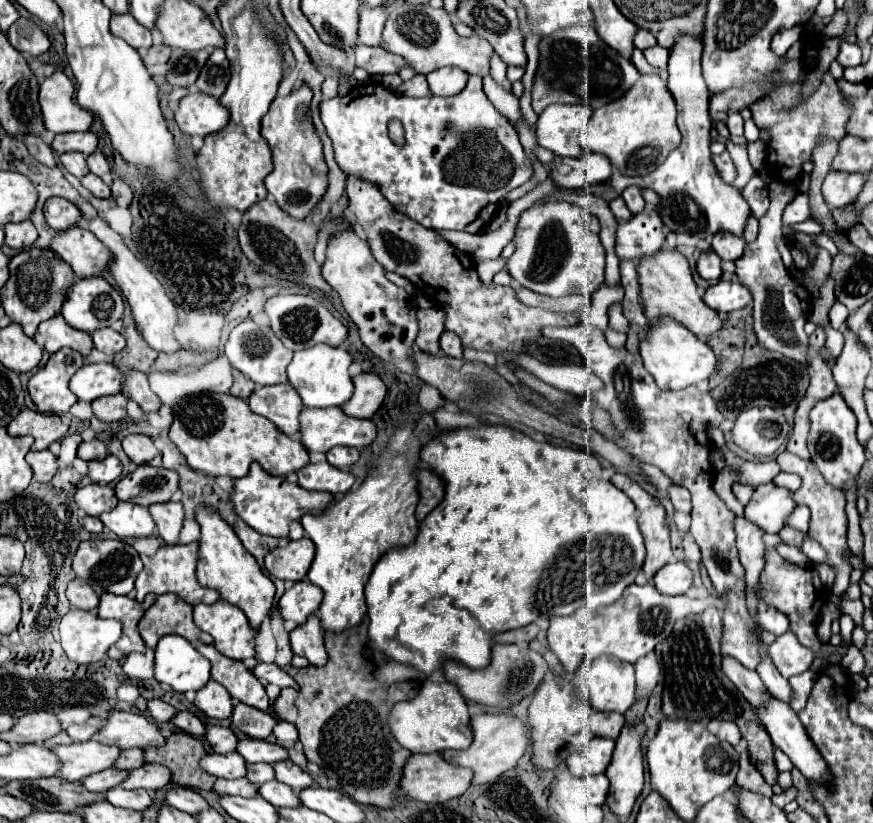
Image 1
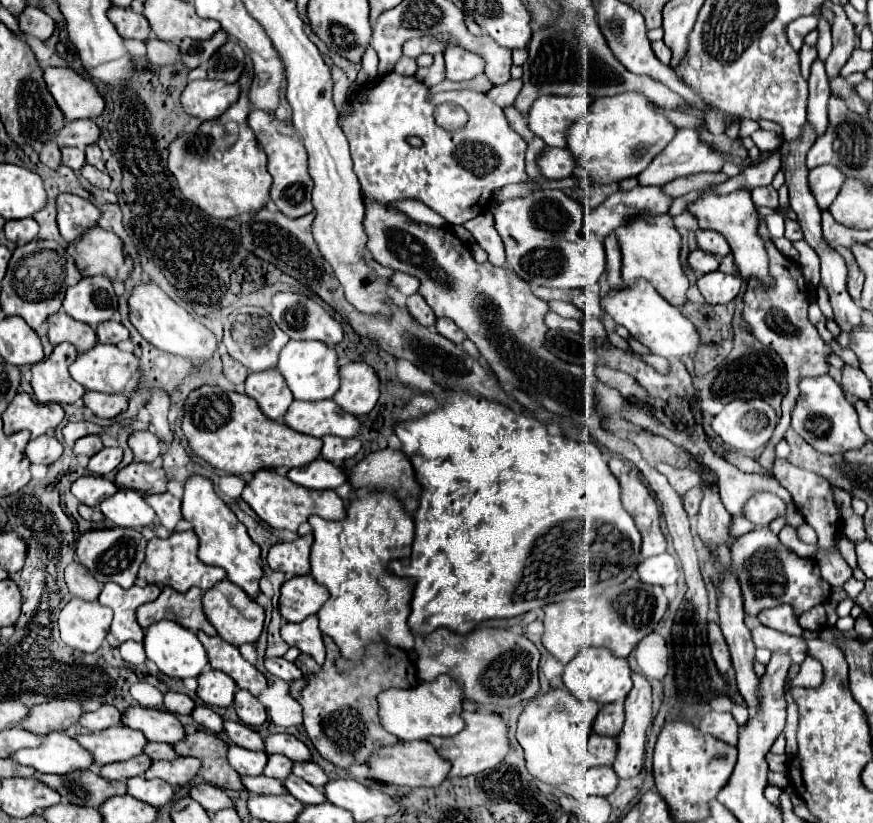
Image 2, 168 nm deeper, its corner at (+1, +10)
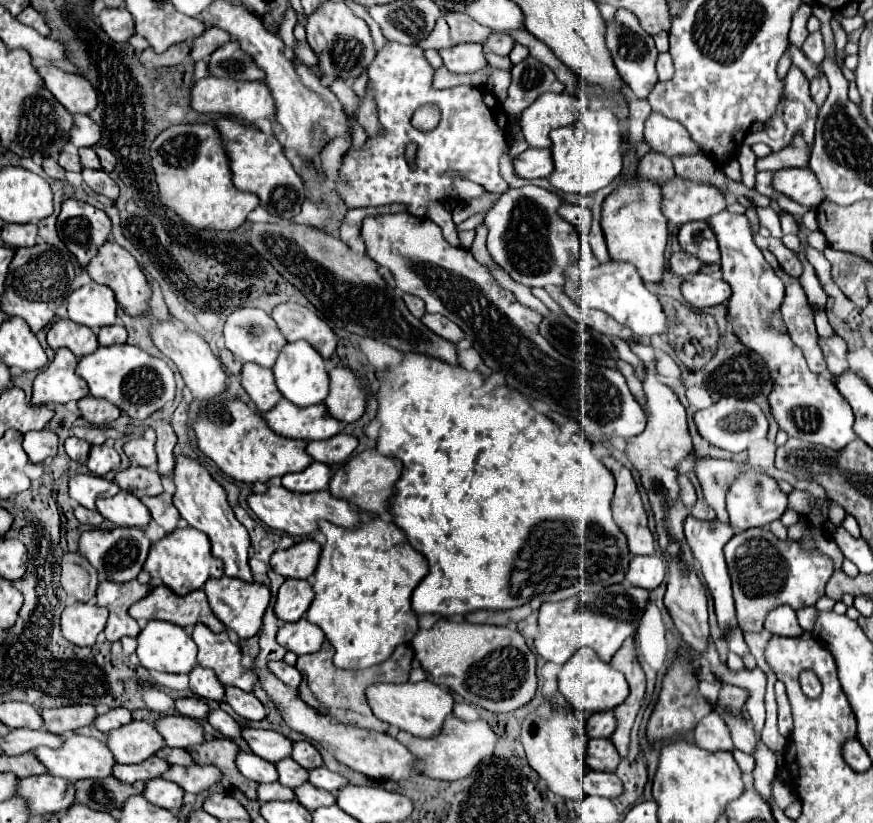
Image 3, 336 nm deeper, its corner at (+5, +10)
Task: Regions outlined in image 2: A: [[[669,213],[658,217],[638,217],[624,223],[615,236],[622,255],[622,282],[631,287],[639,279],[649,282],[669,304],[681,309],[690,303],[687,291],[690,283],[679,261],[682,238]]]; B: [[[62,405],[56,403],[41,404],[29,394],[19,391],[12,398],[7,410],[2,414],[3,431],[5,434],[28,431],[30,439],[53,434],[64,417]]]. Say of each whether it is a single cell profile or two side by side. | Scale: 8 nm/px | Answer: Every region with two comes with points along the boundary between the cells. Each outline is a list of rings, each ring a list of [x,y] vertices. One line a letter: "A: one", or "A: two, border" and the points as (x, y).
A: one
B: one

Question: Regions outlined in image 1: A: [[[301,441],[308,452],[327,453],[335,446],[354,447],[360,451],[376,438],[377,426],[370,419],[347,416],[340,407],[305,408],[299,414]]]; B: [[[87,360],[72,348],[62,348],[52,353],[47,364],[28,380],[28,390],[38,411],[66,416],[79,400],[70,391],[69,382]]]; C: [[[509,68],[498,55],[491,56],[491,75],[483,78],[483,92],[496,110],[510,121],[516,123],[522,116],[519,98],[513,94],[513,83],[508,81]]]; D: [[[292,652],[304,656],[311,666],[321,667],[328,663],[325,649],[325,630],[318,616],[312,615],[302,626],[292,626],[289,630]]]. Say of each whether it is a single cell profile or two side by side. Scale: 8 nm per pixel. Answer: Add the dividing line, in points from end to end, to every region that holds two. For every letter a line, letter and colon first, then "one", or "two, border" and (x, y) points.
A: one
B: one
C: two, border (491, 74), (491, 77), (497, 83), (506, 91), (512, 93)
D: one

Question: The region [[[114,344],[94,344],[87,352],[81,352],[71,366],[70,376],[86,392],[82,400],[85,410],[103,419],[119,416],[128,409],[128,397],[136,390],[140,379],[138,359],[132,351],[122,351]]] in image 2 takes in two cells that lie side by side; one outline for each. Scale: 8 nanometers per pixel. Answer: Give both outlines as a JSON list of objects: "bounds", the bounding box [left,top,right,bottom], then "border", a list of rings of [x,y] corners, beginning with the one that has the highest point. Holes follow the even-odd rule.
[{"bounds":[70,344,140,397],"border":[[[94,344],[87,352],[81,352],[71,366],[70,376],[86,391],[99,391],[109,394],[123,394],[125,397],[136,390],[140,379],[138,359],[132,351],[122,351],[114,344]]]},{"bounds":[82,391,128,419],"border":[[[86,391],[82,400],[87,412],[103,419],[115,418],[128,409],[128,397],[123,394]]]}]

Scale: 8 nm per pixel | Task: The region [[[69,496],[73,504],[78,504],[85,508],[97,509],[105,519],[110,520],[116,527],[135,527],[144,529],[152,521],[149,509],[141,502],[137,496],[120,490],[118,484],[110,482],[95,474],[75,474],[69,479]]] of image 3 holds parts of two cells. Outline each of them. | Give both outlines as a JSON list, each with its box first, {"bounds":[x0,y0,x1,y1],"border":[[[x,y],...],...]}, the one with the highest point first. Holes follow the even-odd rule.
[{"bounds":[69,474,120,509],"border":[[[75,474],[69,479],[69,496],[73,504],[96,509],[99,497],[111,497],[120,491],[118,484],[95,474]]]},{"bounds":[96,490,152,530],"border":[[[124,490],[111,497],[99,497],[96,509],[116,527],[135,527],[145,530],[152,521],[149,509],[141,500]]]}]

